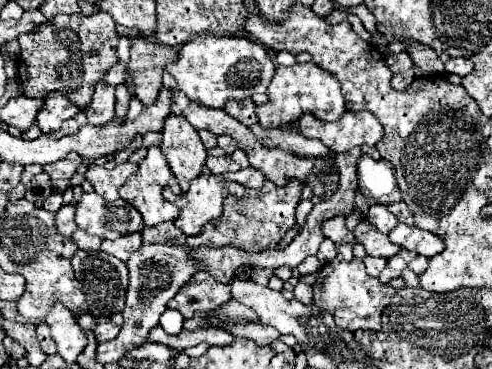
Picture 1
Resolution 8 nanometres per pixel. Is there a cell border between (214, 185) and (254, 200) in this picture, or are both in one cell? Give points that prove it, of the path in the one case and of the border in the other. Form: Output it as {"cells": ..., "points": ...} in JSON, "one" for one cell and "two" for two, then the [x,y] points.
{"cells":"two","points":[[186,236],[200,233],[202,226],[205,226],[209,221],[214,221],[221,217],[225,197],[243,197],[246,188]]}

